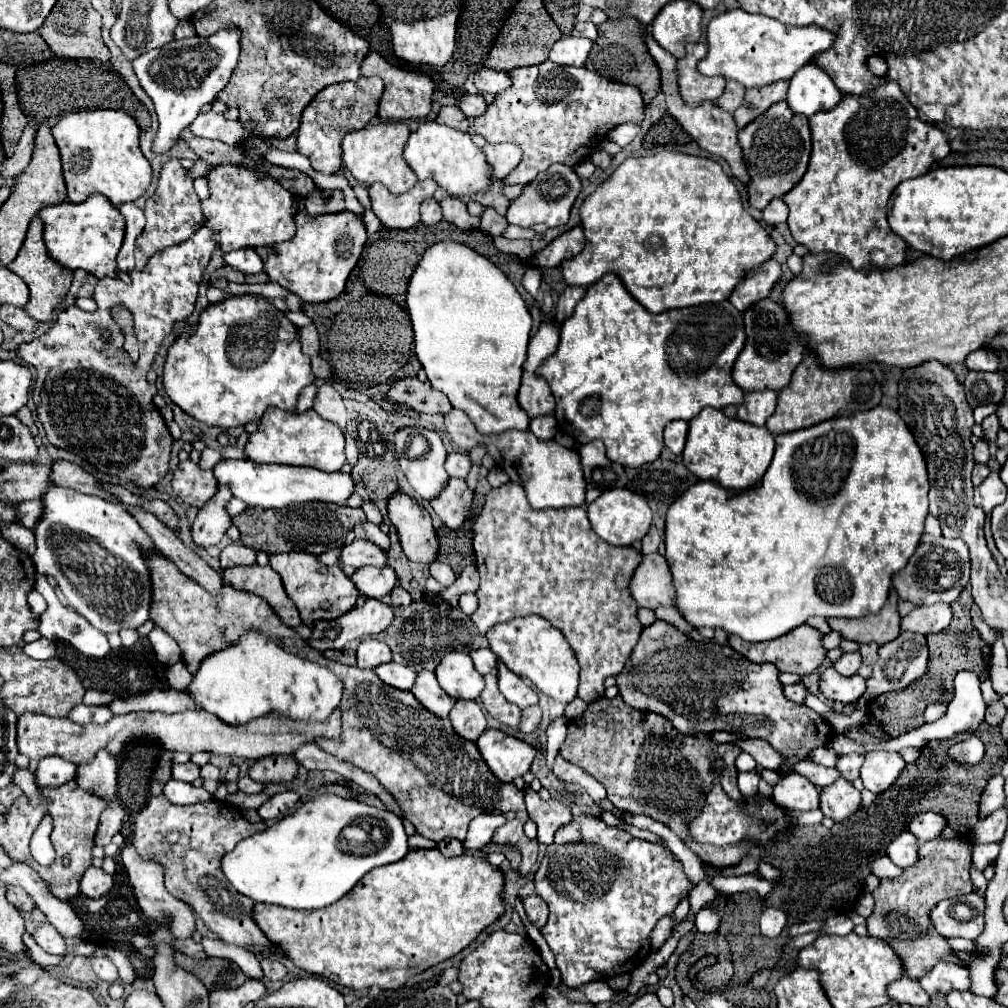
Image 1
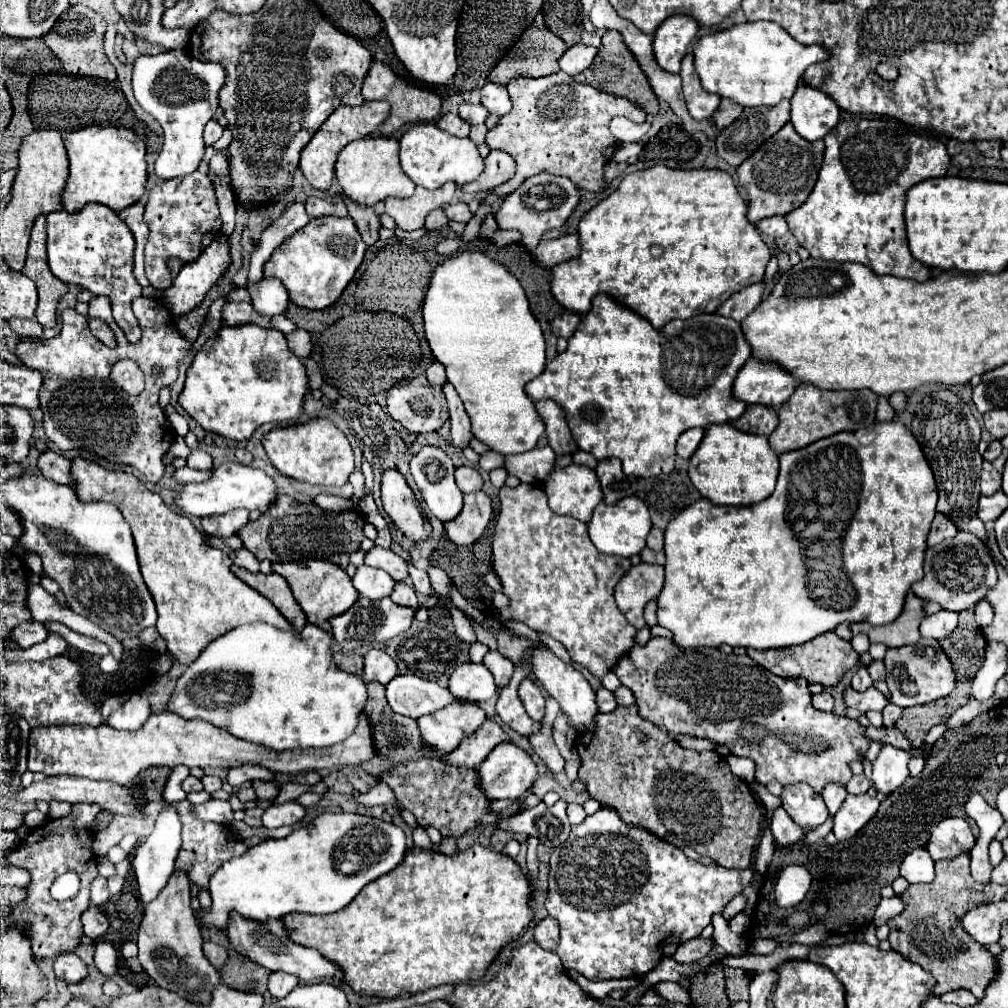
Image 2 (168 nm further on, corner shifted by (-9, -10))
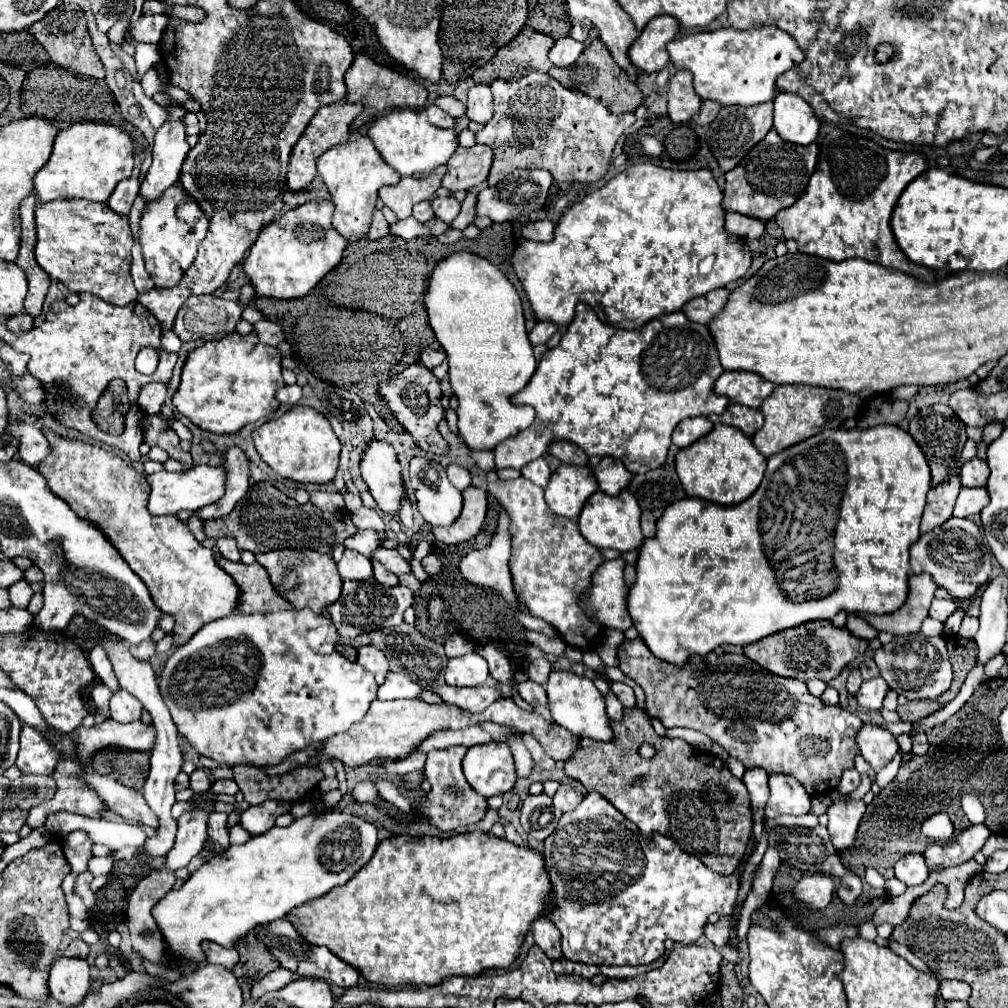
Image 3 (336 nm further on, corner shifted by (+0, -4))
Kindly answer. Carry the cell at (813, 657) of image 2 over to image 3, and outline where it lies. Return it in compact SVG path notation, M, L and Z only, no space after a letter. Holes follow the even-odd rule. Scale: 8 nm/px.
M809 621L793 629L779 631L775 635L769 635L757 643L745 645L745 655L759 663L763 669L771 671L773 675L787 677L787 679L821 679L829 683L835 679L857 655L865 653L869 647L869 641L859 639L849 633L847 627L835 627L831 621Z

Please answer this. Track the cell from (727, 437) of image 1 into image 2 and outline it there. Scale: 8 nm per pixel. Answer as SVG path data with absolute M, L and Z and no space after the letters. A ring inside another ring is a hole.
M732 425L706 427L704 439L690 457L690 481L712 503L718 505L754 505L774 493L778 477L778 455L768 443L768 437L750 435Z

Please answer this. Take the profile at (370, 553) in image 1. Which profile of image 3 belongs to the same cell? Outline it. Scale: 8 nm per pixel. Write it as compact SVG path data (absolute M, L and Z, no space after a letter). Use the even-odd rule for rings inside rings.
M381 547L381 549L377 549L377 551L373 553L373 559L381 561L381 563L383 563L391 573L395 573L395 575L411 573L409 561L405 561L405 559L399 555L397 549L385 549L385 547Z

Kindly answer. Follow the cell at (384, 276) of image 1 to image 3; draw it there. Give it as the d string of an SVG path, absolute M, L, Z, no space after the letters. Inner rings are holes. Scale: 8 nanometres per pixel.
M493 223L491 227L481 229L479 239L461 239L457 245L441 245L437 239L423 237L405 241L397 235L375 241L359 239L357 243L347 245L341 263L305 297L293 301L257 297L255 309L265 319L277 321L283 327L285 341L291 345L295 357L301 359L315 377L345 387L365 399L369 397L365 393L379 391L381 381L419 363L425 347L435 345L441 349L441 343L427 323L423 301L433 267L441 259L463 249L495 263L521 295L525 319L533 319L525 291L515 277L513 267L509 267L509 255L515 249L511 223Z

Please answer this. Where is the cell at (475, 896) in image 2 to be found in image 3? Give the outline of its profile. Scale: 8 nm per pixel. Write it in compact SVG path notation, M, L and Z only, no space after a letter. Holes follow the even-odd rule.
M471 831L447 839L437 839L437 837L411 837L411 835L399 835L385 839L377 845L373 857L349 883L341 887L333 887L327 895L317 897L297 909L293 909L287 919L293 923L293 927L299 931L301 937L307 939L311 945L325 945L331 953L335 953L339 959L345 963L353 963L353 967L361 967L361 973L365 975L367 981L385 985L385 987L395 987L395 985L439 985L443 979L453 977L453 975L479 975L489 969L509 969L511 963L519 957L521 945L525 941L527 931L531 929L533 921L539 919L541 915L547 915L549 905L547 897L549 891L553 891L553 885L549 881L549 873L545 869L545 859L543 853L531 847L519 847L507 839L495 837L493 833L485 831Z

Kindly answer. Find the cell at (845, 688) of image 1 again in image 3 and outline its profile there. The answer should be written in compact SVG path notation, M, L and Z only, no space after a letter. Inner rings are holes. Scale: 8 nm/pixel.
M875 677L869 681L863 681L861 689L857 691L857 703L865 711L879 711L883 707L883 699L889 691L889 685L883 677Z

